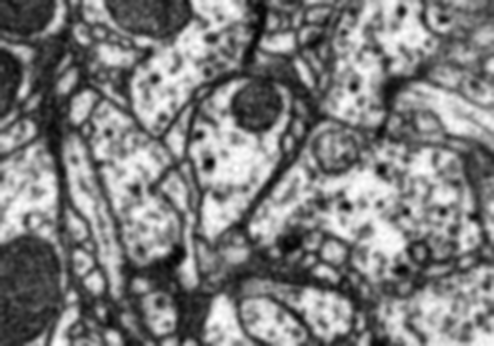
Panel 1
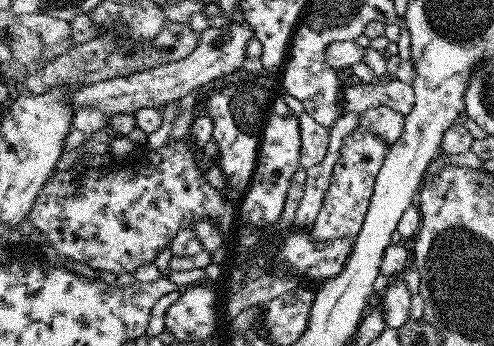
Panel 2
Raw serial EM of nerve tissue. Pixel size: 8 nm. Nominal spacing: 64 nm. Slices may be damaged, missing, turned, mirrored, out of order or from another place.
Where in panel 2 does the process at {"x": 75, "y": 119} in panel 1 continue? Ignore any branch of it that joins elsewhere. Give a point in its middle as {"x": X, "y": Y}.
{"x": 400, "y": 96}

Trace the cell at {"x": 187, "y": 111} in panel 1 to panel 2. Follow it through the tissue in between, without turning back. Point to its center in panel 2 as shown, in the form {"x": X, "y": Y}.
{"x": 315, "y": 140}

